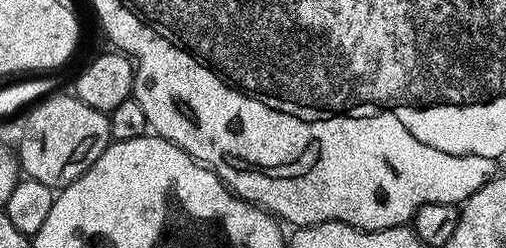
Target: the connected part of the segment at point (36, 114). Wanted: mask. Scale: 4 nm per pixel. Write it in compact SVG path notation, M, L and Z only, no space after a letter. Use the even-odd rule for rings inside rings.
M74 94L51 96L41 99L27 113L29 116L20 136L18 159L27 179L59 190L86 174L86 170L90 170L90 166L94 166L108 145L113 143L113 139L105 113L94 110L94 106L86 106L86 102Z

